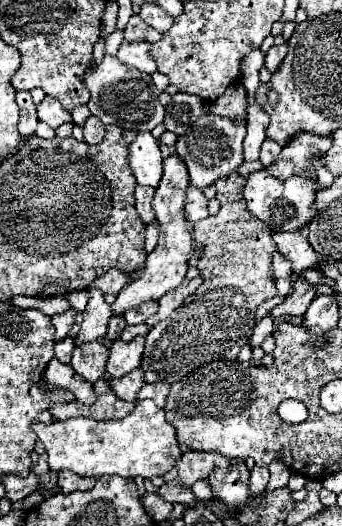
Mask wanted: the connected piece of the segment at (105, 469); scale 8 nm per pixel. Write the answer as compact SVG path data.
M140 400L134 412L122 420L92 420L92 418L72 418L66 422L34 424L38 440L44 444L48 454L48 464L52 470L72 470L80 476L104 476L118 474L124 478L154 478L164 476L176 466L176 460L184 454L178 446L176 430L164 418L164 410L152 400Z

